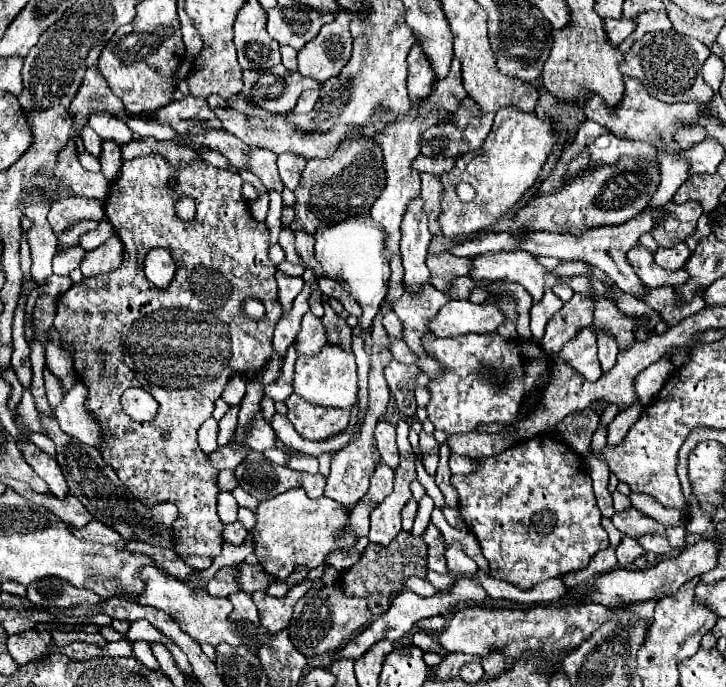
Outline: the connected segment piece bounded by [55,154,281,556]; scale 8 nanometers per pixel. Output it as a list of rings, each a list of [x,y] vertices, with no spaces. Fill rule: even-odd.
[[[147,154],[123,162],[105,200],[105,216],[123,242],[123,262],[113,272],[83,278],[57,300],[55,328],[61,342],[75,348],[75,372],[89,390],[85,410],[101,426],[103,440],[99,452],[135,498],[151,506],[161,502],[177,506],[179,516],[173,522],[177,554],[217,556],[221,552],[223,524],[215,508],[219,490],[215,480],[209,480],[213,472],[207,464],[207,456],[199,450],[197,430],[213,412],[213,402],[221,396],[233,368],[257,368],[267,364],[273,352],[273,330],[281,316],[275,282],[277,268],[267,256],[269,230],[251,216],[249,202],[241,194],[241,184],[243,180],[237,172],[215,168],[201,158],[191,164],[181,162],[177,170],[161,154]],[[169,180],[175,180],[173,188]],[[177,192],[179,196],[185,194],[195,200],[197,214],[193,222],[181,222],[175,216],[173,204]],[[155,246],[169,250],[177,264],[175,278],[167,288],[153,286],[143,274],[143,258]],[[247,296],[255,296],[263,302],[267,308],[265,320],[253,322],[241,314],[239,306]],[[133,386],[147,390],[159,402],[153,420],[135,422],[121,410],[119,398]]]

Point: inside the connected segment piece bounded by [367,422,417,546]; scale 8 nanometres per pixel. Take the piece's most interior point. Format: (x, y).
(386, 519)

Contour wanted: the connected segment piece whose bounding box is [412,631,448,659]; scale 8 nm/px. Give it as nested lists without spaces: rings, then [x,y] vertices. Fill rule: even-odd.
[[[423,631],[416,632],[412,637],[412,643],[423,650],[423,652],[435,651],[442,659],[448,654],[439,644],[435,643],[431,636]]]

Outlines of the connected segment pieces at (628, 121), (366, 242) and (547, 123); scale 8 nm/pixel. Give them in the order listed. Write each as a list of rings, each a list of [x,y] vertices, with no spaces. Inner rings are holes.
[[[623,76],[623,84],[625,84],[623,98],[613,108],[609,108],[605,104],[605,100],[597,94],[593,94],[593,96],[589,94],[583,102],[583,110],[589,120],[605,126],[609,132],[613,132],[615,136],[619,136],[623,140],[635,140],[635,142],[647,142],[647,144],[669,144],[669,142],[673,142],[675,120],[695,120],[695,116],[699,116],[697,102],[665,104],[665,102],[649,96],[649,92],[643,88],[643,84],[637,78]]]
[[[353,216],[353,218],[347,218],[339,224],[333,224],[333,226],[321,226],[317,232],[315,232],[315,260],[321,264],[321,268],[325,270],[325,274],[333,280],[337,280],[361,306],[361,316],[359,316],[359,322],[357,326],[353,328],[353,336],[367,336],[373,328],[373,318],[377,316],[385,296],[387,296],[387,286],[389,286],[389,276],[391,276],[391,270],[389,270],[389,260],[385,256],[385,232],[383,228],[379,228],[379,224],[375,224],[375,220],[371,220],[371,216]]]
[[[515,106],[501,108],[495,114],[491,132],[485,142],[477,150],[463,154],[457,160],[455,168],[441,176],[445,186],[445,194],[441,200],[443,214],[439,216],[443,234],[455,240],[485,232],[489,226],[493,226],[517,204],[525,190],[535,184],[555,144],[557,132],[549,118],[539,118],[537,114],[523,112]]]

